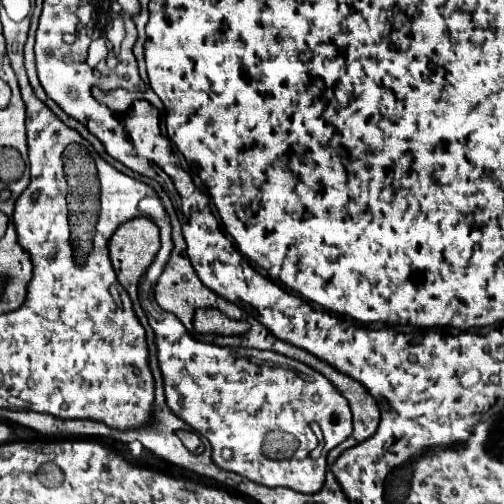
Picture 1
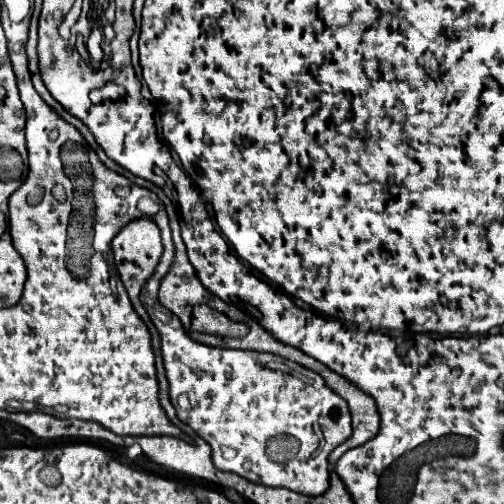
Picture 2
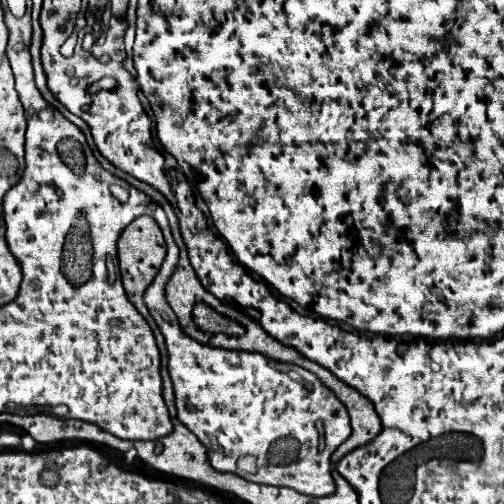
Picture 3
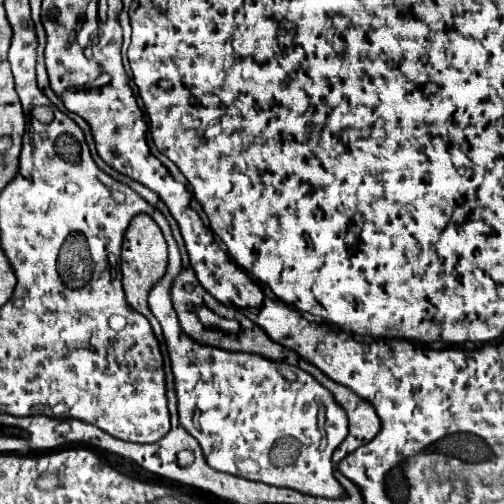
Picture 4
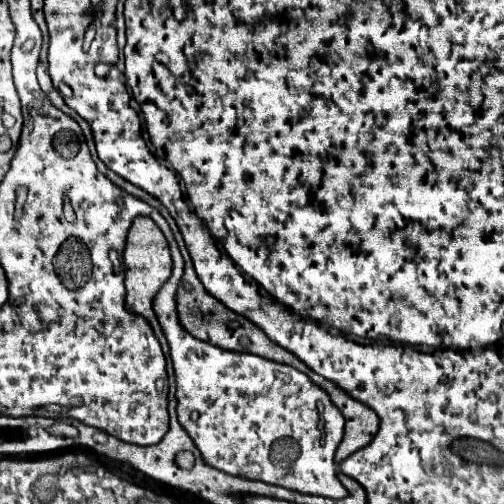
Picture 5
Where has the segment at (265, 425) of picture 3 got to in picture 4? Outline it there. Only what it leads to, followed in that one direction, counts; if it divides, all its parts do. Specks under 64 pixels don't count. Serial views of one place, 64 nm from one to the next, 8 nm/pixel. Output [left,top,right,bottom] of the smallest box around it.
[148,218,348,496]

